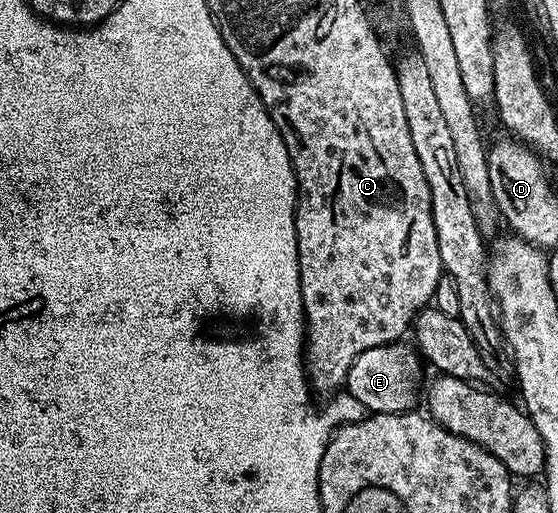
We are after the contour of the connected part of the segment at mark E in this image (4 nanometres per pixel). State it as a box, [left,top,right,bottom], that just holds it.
[344,340,422,414]

